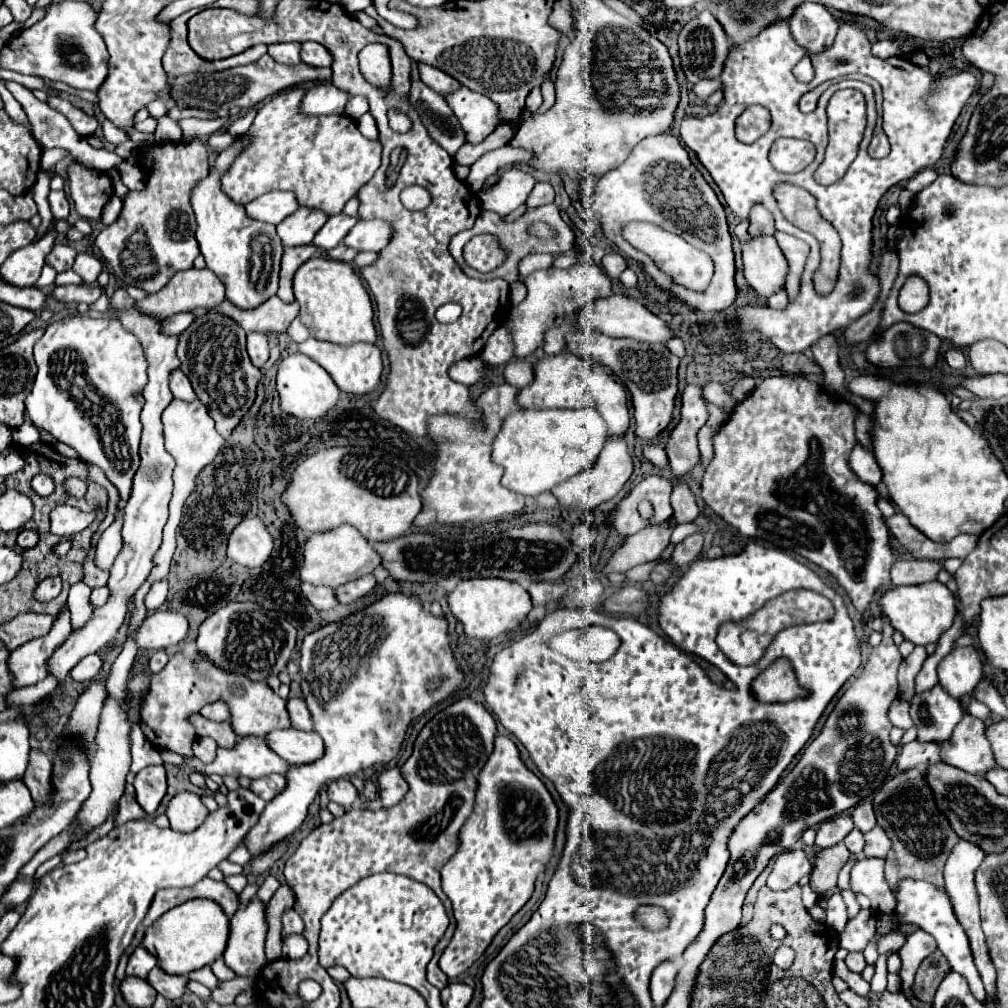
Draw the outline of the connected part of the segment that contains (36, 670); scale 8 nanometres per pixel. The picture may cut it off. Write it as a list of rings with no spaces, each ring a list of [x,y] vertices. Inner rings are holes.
[[[64,607],[56,615],[56,621],[48,635],[40,639],[32,639],[10,651],[8,669],[14,677],[14,689],[42,681],[46,677],[46,659],[68,637],[70,631],[72,631],[70,611],[68,607]]]

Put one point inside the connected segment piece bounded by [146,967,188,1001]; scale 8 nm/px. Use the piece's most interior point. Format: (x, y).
(170, 986)

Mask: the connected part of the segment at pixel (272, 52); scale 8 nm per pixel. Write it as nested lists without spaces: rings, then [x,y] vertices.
[[[276,43],[268,45],[268,55],[284,65],[298,65],[300,63],[300,43]]]

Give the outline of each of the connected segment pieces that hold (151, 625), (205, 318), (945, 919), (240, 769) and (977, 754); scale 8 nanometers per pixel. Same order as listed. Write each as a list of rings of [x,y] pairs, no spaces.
[[[154,611],[134,631],[134,643],[140,651],[158,651],[180,643],[188,635],[188,621],[174,611]]]
[[[210,309],[196,317],[194,323],[178,335],[178,359],[182,361],[180,369],[192,381],[198,399],[208,407],[210,417],[216,421],[218,433],[228,439],[242,415],[254,403],[256,385],[262,375],[260,369],[250,363],[246,353],[244,329],[236,321],[230,321],[230,317]]]
[[[902,879],[896,889],[894,889],[894,895],[896,895],[896,901],[898,901],[898,907],[896,907],[896,913],[900,917],[900,921],[906,921],[906,923],[918,923],[926,933],[930,933],[936,943],[938,943],[938,949],[944,953],[944,957],[948,959],[950,967],[956,971],[956,973],[962,973],[962,977],[966,977],[968,985],[970,985],[970,991],[974,993],[976,999],[984,1001],[986,999],[986,993],[984,993],[984,987],[982,987],[982,979],[976,971],[976,965],[972,961],[972,953],[970,953],[970,945],[968,945],[968,937],[962,929],[962,925],[958,923],[954,911],[952,911],[952,903],[948,899],[948,893],[936,885],[930,885],[928,881],[914,881],[914,879]]]
[[[254,735],[240,737],[240,741],[237,745],[234,745],[234,749],[218,749],[218,757],[208,765],[201,763],[196,757],[186,758],[169,750],[161,750],[160,754],[164,764],[189,766],[207,776],[211,774],[232,775],[232,777],[244,775],[244,777],[250,777],[250,779],[258,779],[258,777],[264,777],[264,775],[270,775],[270,773],[282,773],[284,775],[288,771],[288,763],[282,761],[274,751],[270,751],[262,737],[254,737]]]
[[[964,715],[956,725],[950,741],[942,745],[940,757],[944,763],[964,769],[968,773],[986,773],[996,767],[990,741],[984,735],[984,721]]]

